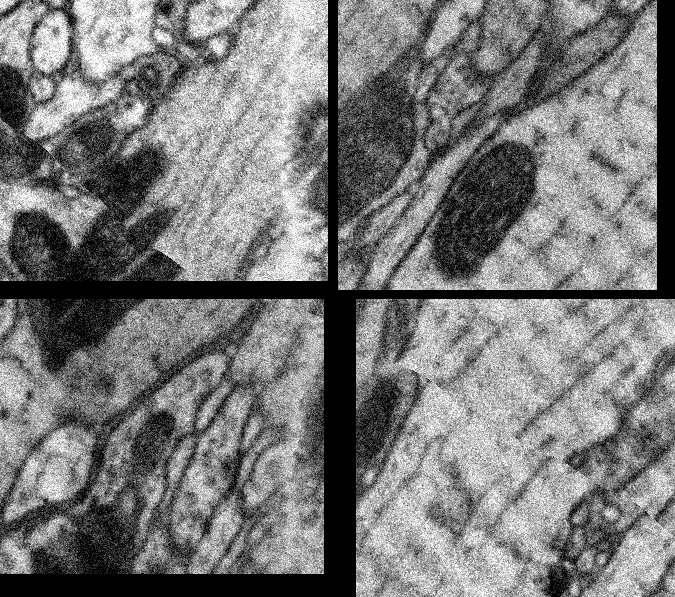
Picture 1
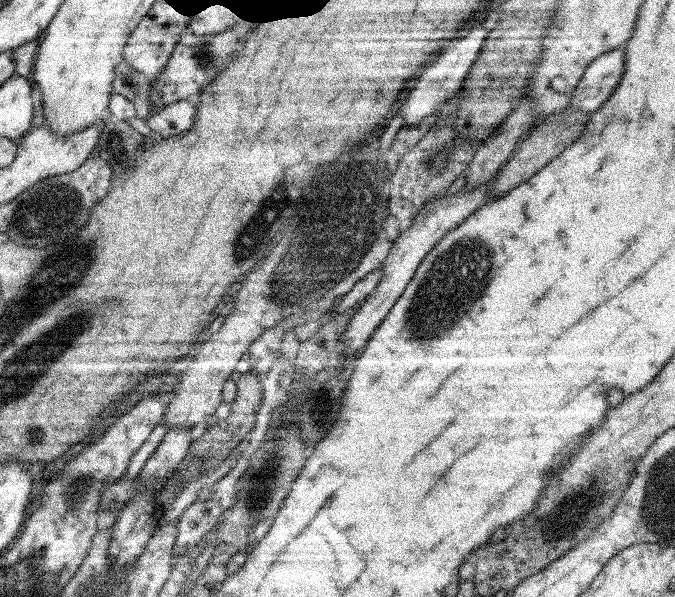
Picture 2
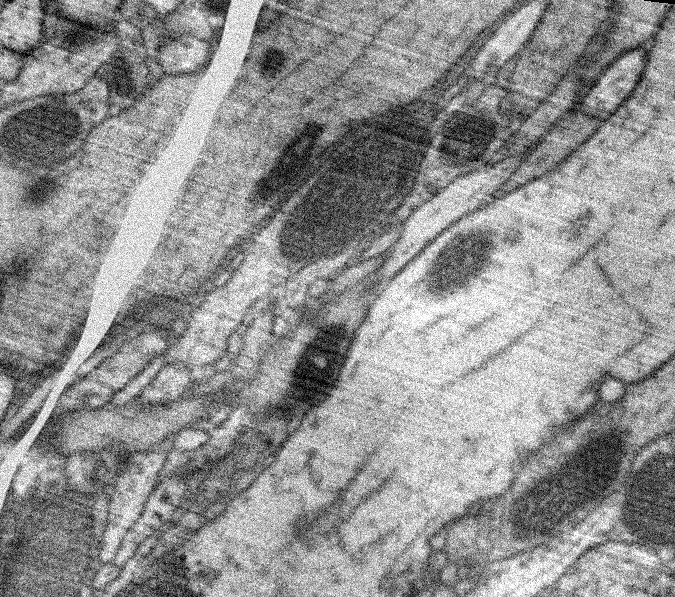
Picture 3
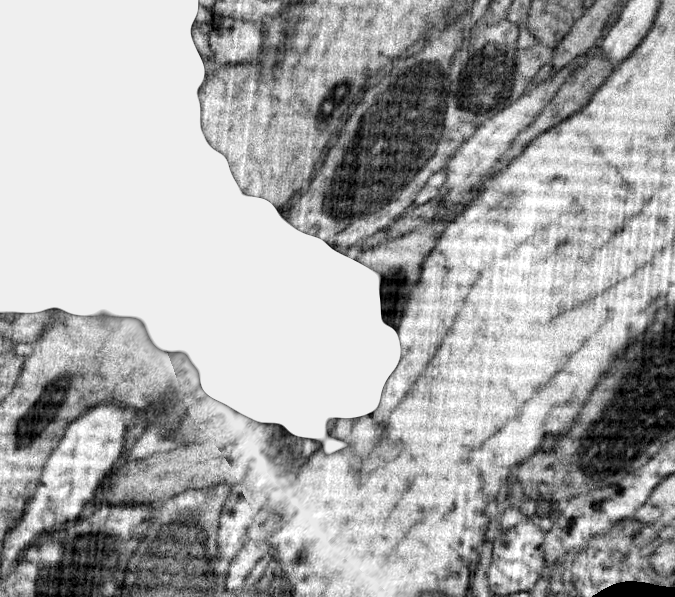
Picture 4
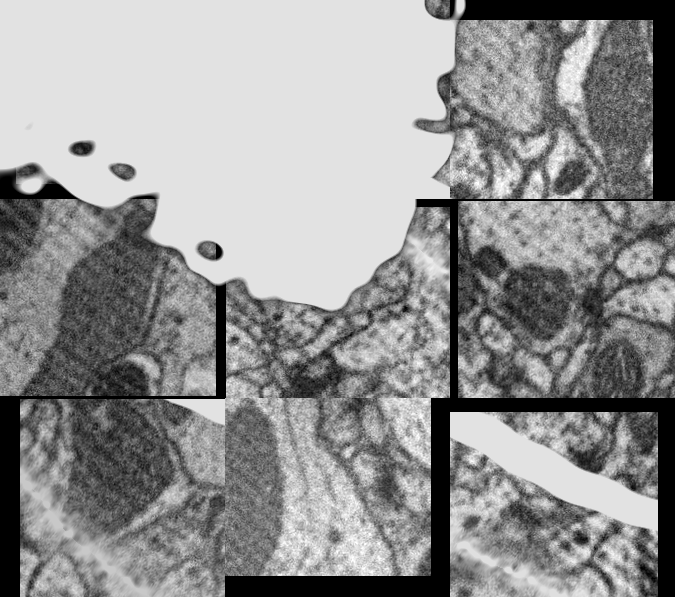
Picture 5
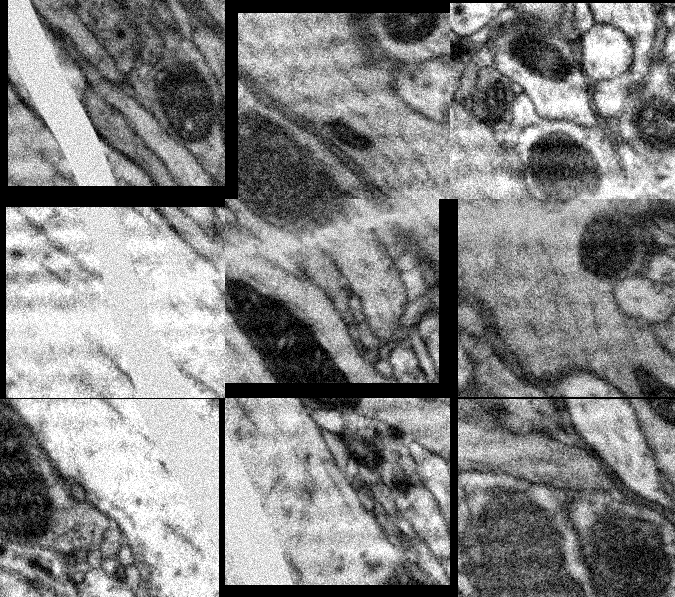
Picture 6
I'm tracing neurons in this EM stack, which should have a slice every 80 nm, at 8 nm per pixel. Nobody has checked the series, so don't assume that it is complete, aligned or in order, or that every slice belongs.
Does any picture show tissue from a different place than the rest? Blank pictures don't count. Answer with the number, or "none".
5

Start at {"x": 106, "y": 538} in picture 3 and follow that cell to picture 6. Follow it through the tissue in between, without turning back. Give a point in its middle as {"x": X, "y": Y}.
{"x": 432, "y": 472}

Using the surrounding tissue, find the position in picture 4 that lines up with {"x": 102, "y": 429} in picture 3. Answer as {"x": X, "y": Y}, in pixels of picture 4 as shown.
{"x": 205, "y": 465}

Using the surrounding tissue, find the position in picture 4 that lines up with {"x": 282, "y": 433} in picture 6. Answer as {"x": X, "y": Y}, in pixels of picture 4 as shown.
{"x": 383, "y": 412}

